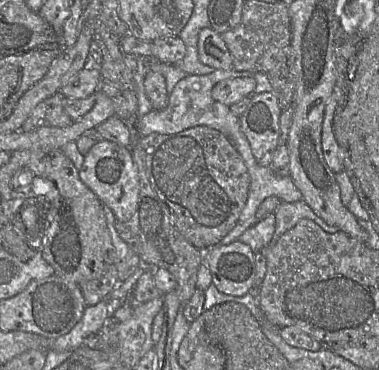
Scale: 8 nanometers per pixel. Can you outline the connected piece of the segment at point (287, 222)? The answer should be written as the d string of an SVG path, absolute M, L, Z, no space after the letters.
M304 200L292 203L281 202L274 215L276 221L275 231L269 246L272 246L279 237L304 218L314 221L327 233L339 231L337 227L327 224L321 217L317 216Z

